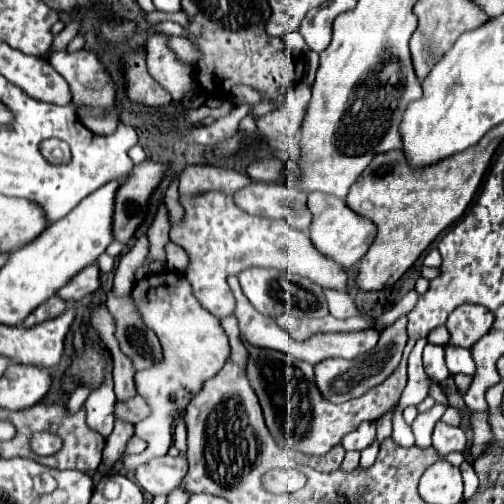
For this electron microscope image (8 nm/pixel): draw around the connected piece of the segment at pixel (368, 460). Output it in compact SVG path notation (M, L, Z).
M374 441L372 445L368 445L364 451L362 451L362 457L360 457L360 465L366 467L366 465L372 465L374 459L376 459L376 453L378 453L378 441Z

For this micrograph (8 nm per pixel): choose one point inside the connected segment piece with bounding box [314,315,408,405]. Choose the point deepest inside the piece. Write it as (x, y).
(337, 380)

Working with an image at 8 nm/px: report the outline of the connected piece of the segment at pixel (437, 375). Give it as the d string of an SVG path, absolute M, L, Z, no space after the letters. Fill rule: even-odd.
M430 343L424 347L424 369L426 369L428 377L438 383L442 383L450 375L450 371L446 369L446 363L444 363L444 347L430 345Z

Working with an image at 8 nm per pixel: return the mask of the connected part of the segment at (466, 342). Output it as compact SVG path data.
M462 305L456 307L446 321L446 327L450 331L450 343L470 349L472 343L476 343L494 323L494 315L482 307L482 305Z

